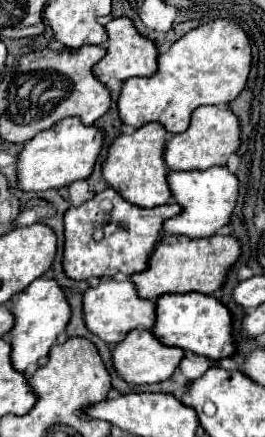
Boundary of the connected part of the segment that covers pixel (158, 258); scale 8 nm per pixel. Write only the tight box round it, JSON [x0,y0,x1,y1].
[132,236,240,300]

